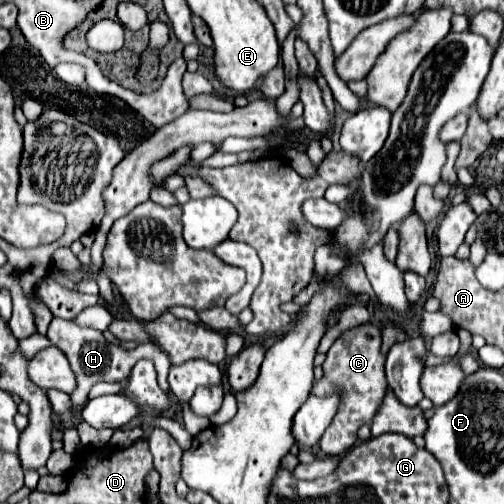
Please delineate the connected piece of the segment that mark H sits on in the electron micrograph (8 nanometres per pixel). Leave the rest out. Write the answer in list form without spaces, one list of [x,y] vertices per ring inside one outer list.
[[[53,318],[51,320],[49,330],[47,330],[47,338],[49,338],[49,342],[53,346],[57,346],[59,350],[65,352],[65,356],[67,356],[67,360],[71,364],[71,370],[73,370],[73,374],[77,378],[77,388],[71,392],[73,416],[75,418],[79,418],[81,406],[87,402],[87,394],[89,394],[89,390],[91,390],[93,384],[97,384],[97,382],[121,382],[121,380],[125,380],[131,364],[135,364],[135,360],[141,360],[141,358],[151,358],[155,362],[157,372],[161,372],[159,384],[163,384],[161,388],[167,388],[167,374],[163,374],[163,372],[171,368],[171,360],[169,360],[169,356],[159,346],[139,344],[133,350],[125,350],[119,344],[107,342],[105,336],[99,330],[81,328],[73,320],[63,320],[63,318]]]

